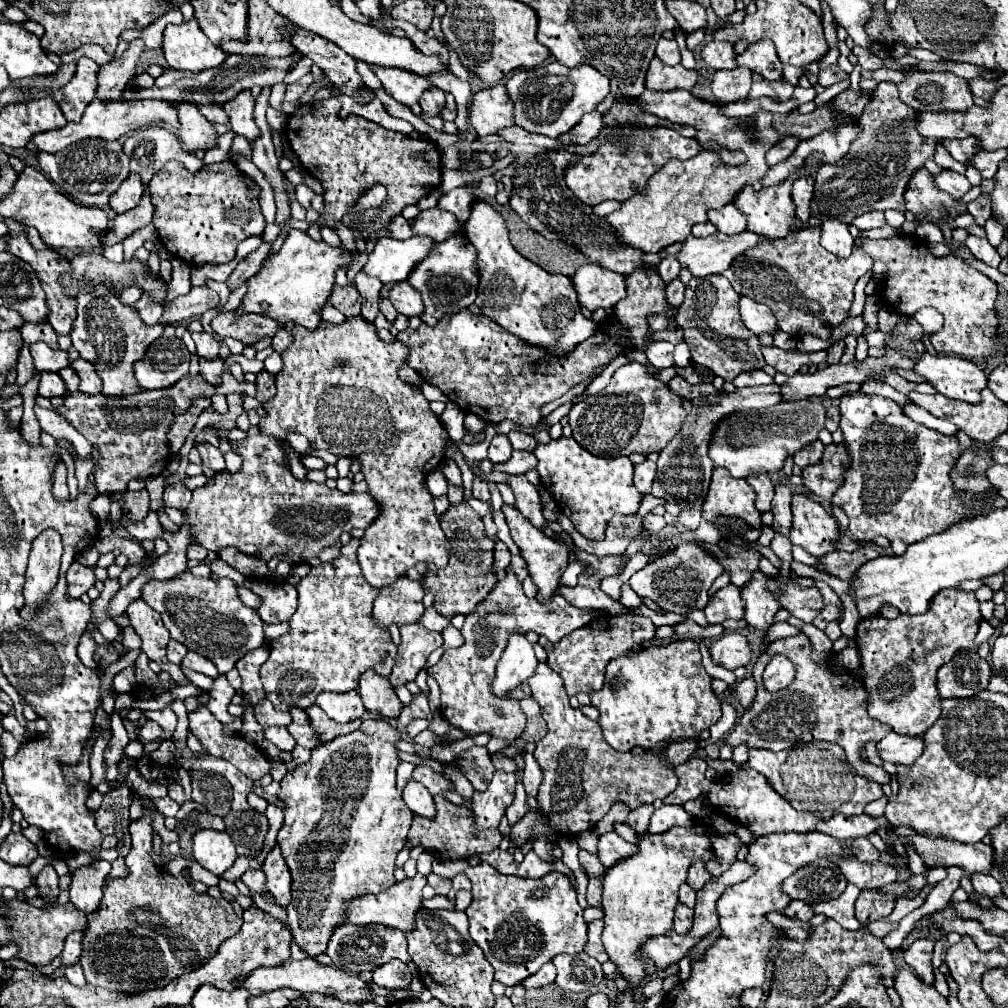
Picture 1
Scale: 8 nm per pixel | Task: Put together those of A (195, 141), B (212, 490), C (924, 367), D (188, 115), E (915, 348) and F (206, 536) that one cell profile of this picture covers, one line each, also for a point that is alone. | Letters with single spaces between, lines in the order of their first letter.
A D
B F
C
E

